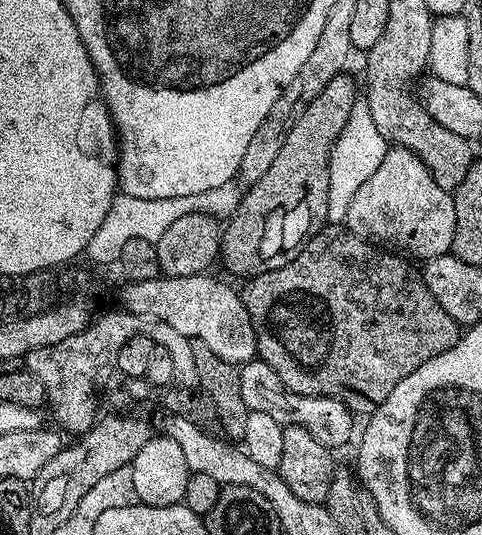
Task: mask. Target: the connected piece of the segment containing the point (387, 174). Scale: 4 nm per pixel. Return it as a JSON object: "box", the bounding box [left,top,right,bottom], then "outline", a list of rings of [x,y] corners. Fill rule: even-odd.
{"box":[346,151,454,263],"outline":[[[388,151],[385,152],[380,166],[371,170],[362,183],[362,187],[358,187],[354,200],[350,202],[346,228],[348,232],[358,235],[363,241],[371,242],[388,251],[402,252],[405,258],[417,257],[420,263],[427,263],[434,260],[435,257],[445,256],[451,250],[454,239],[452,193],[438,187],[438,183],[434,183],[434,179],[428,174],[428,168],[420,162],[420,158],[415,153]]]}

